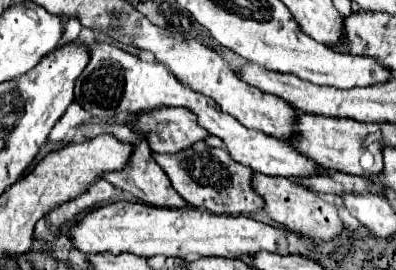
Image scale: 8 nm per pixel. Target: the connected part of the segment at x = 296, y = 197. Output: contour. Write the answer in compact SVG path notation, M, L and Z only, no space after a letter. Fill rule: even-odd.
M253 172L251 186L263 198L263 202L265 202L263 210L267 212L267 216L271 220L283 224L291 232L299 232L303 236L321 238L321 240L333 240L335 236L339 236L343 232L343 222L341 222L341 218L337 214L337 208L333 204L327 204L325 200L317 198L313 192L303 188L297 180L279 178L279 176L269 178L265 174Z

